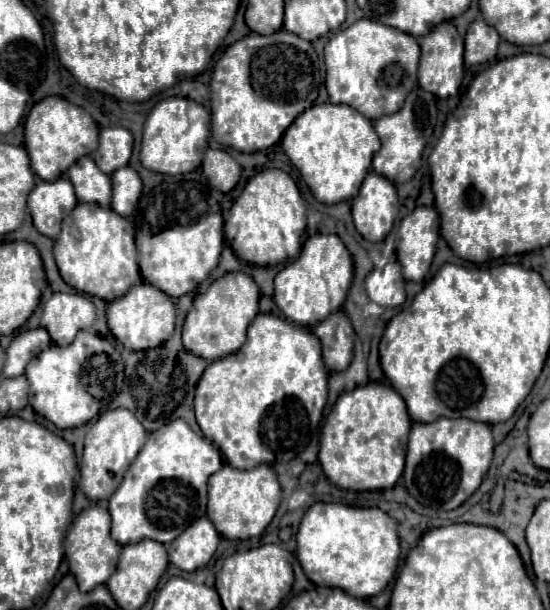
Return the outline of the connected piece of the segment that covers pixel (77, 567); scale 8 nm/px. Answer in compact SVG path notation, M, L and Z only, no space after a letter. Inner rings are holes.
M91 506L85 508L71 524L67 538L65 538L65 556L69 560L69 570L75 576L79 590L89 592L99 584L105 584L113 570L117 568L117 558L121 552L121 546L111 538L109 534L111 518L105 506Z

